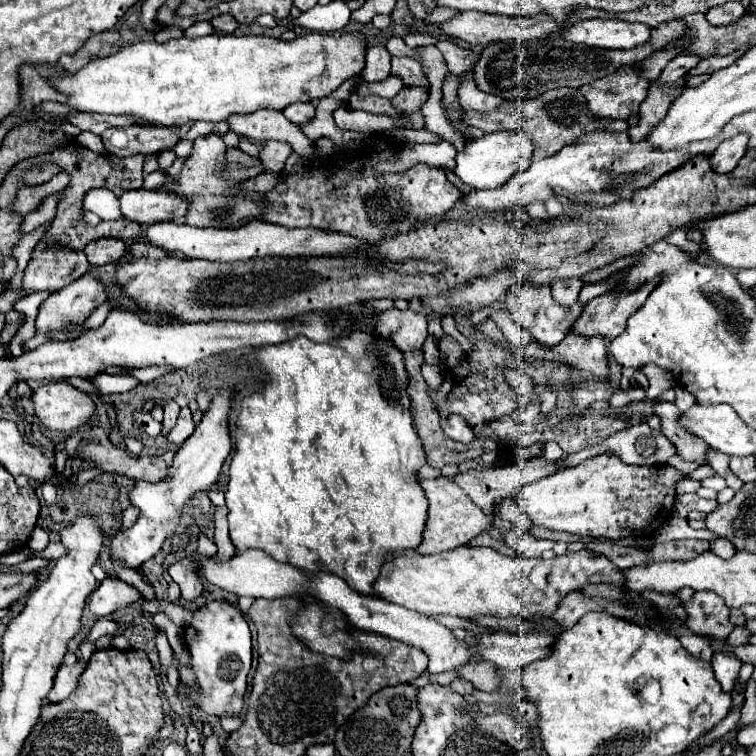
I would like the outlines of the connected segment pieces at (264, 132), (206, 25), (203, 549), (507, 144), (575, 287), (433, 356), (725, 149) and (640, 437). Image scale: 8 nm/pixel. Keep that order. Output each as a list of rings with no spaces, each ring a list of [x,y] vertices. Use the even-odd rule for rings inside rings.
[[[257,110],[253,114],[235,114],[227,120],[231,130],[251,138],[253,142],[267,142],[267,140],[283,140],[289,142],[293,152],[301,158],[309,158],[315,152],[311,140],[303,136],[299,126],[289,122],[279,110]]]
[[[197,22],[185,30],[187,38],[201,38],[201,36],[209,36],[209,34],[213,34],[211,22]]]
[[[199,532],[198,540],[199,548],[197,548],[197,552],[201,556],[215,556],[217,554],[217,544],[213,540],[209,540],[205,532]]]
[[[491,132],[483,138],[469,140],[461,152],[457,152],[457,166],[455,174],[469,186],[481,188],[499,188],[503,186],[513,174],[525,170],[531,164],[533,142],[529,134],[523,132]]]
[[[573,278],[573,280],[557,280],[551,284],[551,290],[553,290],[553,298],[563,304],[563,306],[569,306],[569,304],[575,304],[579,300],[579,292],[581,292],[581,286],[583,282],[579,278]]]
[[[431,336],[425,340],[423,354],[425,354],[427,364],[439,364],[439,348],[437,348],[437,342]]]
[[[737,134],[729,140],[723,140],[713,152],[711,168],[717,172],[731,172],[741,160],[741,156],[747,152],[747,142],[749,142],[747,134]]]
[[[633,424],[609,436],[599,446],[581,450],[577,454],[565,454],[557,462],[561,468],[567,468],[581,464],[583,460],[603,452],[617,454],[625,464],[641,464],[641,466],[659,466],[677,454],[675,446],[661,432],[651,430],[649,424]]]

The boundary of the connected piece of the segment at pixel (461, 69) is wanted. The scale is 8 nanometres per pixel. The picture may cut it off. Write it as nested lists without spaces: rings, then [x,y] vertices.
[[[450,40],[439,41],[436,46],[445,58],[450,73],[455,76],[469,72],[480,57],[480,54],[461,48]]]

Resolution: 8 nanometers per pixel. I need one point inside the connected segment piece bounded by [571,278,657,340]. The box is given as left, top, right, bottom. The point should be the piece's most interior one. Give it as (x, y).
(606, 316)

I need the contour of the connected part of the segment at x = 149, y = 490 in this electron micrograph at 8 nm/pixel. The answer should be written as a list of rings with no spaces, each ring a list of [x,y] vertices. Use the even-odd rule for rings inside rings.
[[[221,392],[213,398],[209,410],[205,412],[201,424],[195,428],[195,432],[185,440],[185,444],[175,452],[173,464],[169,466],[167,478],[161,482],[137,482],[133,492],[129,494],[131,506],[139,510],[139,516],[135,524],[127,530],[117,530],[117,534],[111,540],[111,552],[109,558],[113,562],[123,564],[125,568],[141,568],[143,562],[147,562],[151,556],[155,556],[163,542],[167,538],[173,538],[181,532],[181,516],[183,508],[191,502],[191,498],[199,492],[207,492],[219,478],[221,468],[225,464],[225,458],[231,452],[231,438],[227,428],[227,416],[229,416],[229,392]]]

